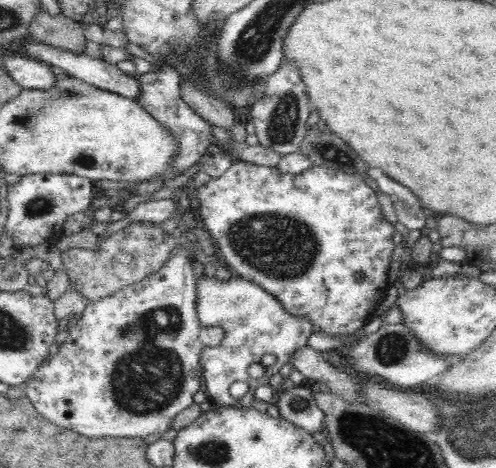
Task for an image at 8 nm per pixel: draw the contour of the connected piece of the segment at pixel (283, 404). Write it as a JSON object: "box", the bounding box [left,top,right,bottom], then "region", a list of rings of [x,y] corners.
{"box":[273,386,325,435],"region":[[[297,386],[285,390],[280,396],[278,402],[274,401],[273,404],[281,410],[282,418],[311,435],[324,431],[325,414],[322,407],[315,402],[311,390]]]}

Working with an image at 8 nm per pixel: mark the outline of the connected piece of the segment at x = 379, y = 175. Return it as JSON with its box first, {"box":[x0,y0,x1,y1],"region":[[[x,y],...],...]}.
{"box":[368,167,426,232],"region":[[[371,167],[368,172],[379,184],[382,193],[388,195],[394,203],[398,220],[409,230],[423,230],[426,232],[426,212],[418,197],[409,188],[392,180],[382,171]]]}

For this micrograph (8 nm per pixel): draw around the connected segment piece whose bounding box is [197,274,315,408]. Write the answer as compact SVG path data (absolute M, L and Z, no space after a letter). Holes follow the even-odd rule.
M234 274L228 280L204 276L197 280L197 313L204 329L219 326L224 330L221 344L205 346L200 360L202 389L209 401L219 407L252 407L256 401L256 389L268 385L270 378L288 364L291 354L307 346L308 337L315 330L307 316L288 312L271 292ZM267 354L277 357L276 364L266 367L261 378L250 377L248 367L256 362L262 363L262 357ZM241 380L248 383L250 389L244 397L236 400L230 395L230 387Z

